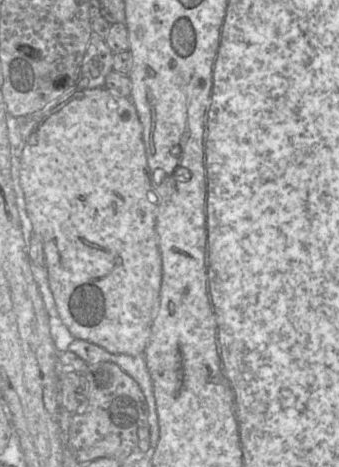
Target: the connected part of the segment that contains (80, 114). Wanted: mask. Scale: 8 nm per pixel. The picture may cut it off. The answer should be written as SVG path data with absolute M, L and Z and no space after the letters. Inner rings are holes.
M75 86L41 110L44 110L44 116L34 125L23 150L20 185L24 192L27 214L32 223L32 232L39 235L43 241L49 285L60 317L75 339L96 344L112 354L143 356L157 313L162 261L156 231L158 196L151 183L142 126L135 106L130 97L124 97L106 87L80 89Z

